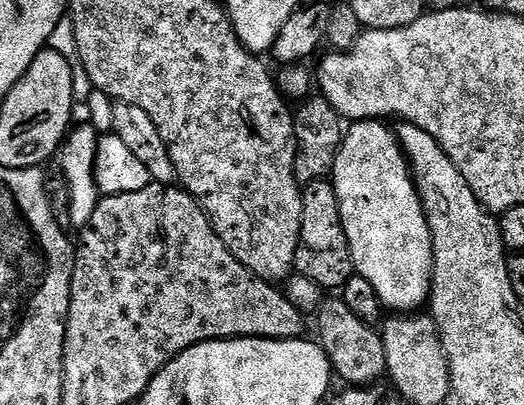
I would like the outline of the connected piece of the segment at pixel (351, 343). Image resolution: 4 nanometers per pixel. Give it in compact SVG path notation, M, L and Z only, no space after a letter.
M341 298L323 299L322 307L316 313L318 320L317 343L321 344L335 377L347 380L350 386L374 386L378 379L387 375L386 354L378 328L369 328L348 306L344 306Z

